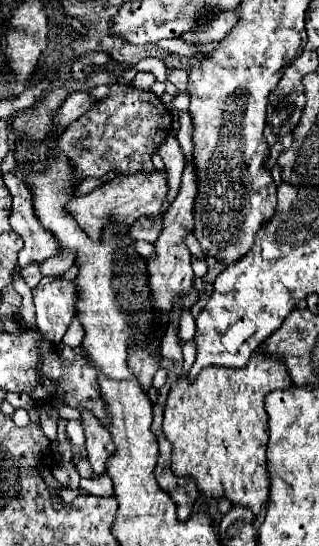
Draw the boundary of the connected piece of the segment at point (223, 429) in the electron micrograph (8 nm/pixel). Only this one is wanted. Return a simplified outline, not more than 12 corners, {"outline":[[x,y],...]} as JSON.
{"outline":[[285,364],[171,386],[171,470],[259,516],[269,498],[269,392]]}

